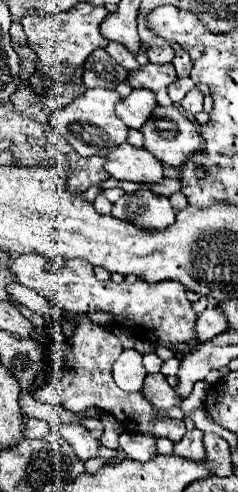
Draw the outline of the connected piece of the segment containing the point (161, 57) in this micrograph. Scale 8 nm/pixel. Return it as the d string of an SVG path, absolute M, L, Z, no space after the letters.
M151 46L145 50L149 62L153 64L169 64L173 60L173 48L171 46Z

